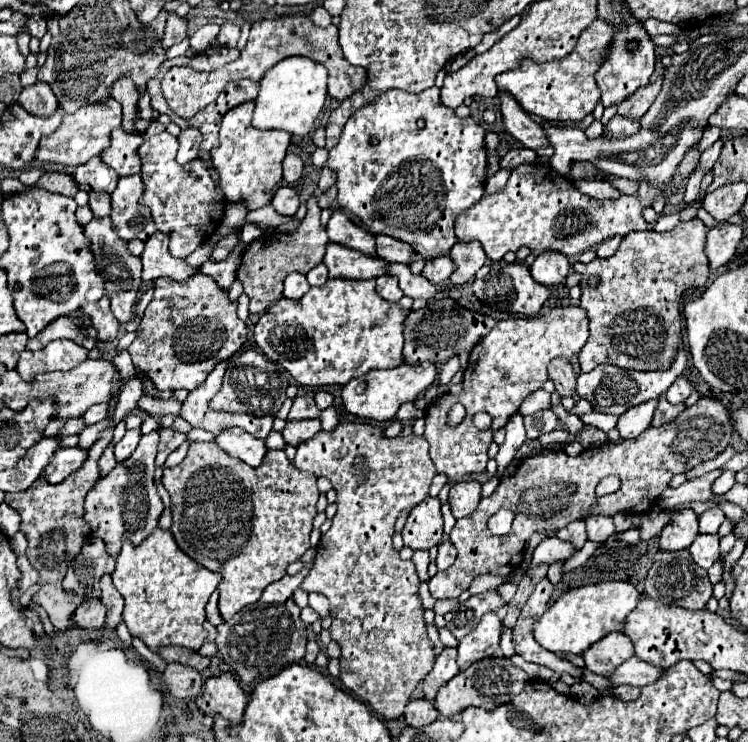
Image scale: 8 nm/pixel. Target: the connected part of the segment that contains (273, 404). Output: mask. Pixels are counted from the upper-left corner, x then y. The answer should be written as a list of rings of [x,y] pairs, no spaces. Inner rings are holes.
[[[247,348],[239,356],[233,356],[231,360],[237,360],[237,366],[229,366],[223,376],[221,390],[211,398],[209,406],[213,410],[225,410],[225,412],[247,412],[255,416],[275,416],[277,410],[285,402],[285,390],[289,386],[289,374],[281,370],[275,362],[271,362],[265,354]]]

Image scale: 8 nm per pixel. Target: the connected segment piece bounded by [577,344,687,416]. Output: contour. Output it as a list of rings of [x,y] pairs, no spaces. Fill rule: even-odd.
[[[679,344],[677,358],[675,358],[671,370],[667,370],[667,372],[665,370],[657,370],[657,372],[629,372],[629,370],[621,370],[619,366],[613,366],[613,364],[601,364],[601,366],[597,366],[595,370],[591,370],[587,374],[579,374],[577,396],[585,398],[593,406],[595,412],[621,416],[625,410],[665,394],[669,390],[669,386],[681,376],[685,366],[687,366],[687,352],[685,352],[683,344]]]

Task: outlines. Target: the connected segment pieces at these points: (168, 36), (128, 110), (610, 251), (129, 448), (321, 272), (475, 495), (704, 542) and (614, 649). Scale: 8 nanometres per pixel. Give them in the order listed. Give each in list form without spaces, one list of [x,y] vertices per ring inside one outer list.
[[[169,14],[167,24],[165,24],[165,34],[161,40],[163,48],[169,48],[177,42],[181,42],[183,38],[187,38],[187,20],[179,18],[177,14]]]
[[[121,78],[121,82],[117,82],[113,86],[113,98],[123,106],[123,130],[125,132],[133,132],[133,124],[137,120],[137,88],[133,86],[133,82],[129,82],[129,78]]]
[[[614,236],[613,238],[601,243],[596,250],[597,256],[599,258],[611,257],[619,247],[621,240],[621,236]]]
[[[139,428],[125,432],[125,436],[121,438],[121,442],[115,444],[115,460],[117,460],[117,464],[119,462],[125,462],[135,452],[135,448],[139,444],[139,438],[141,438]]]
[[[319,264],[319,266],[315,266],[309,274],[307,274],[307,280],[309,280],[309,284],[311,286],[323,286],[325,282],[327,282],[327,266],[325,264]]]
[[[457,482],[457,484],[451,486],[449,506],[451,506],[451,512],[457,520],[469,516],[477,508],[479,500],[481,500],[481,484],[477,484],[477,482]]]
[[[699,534],[695,538],[695,542],[689,548],[693,560],[701,566],[701,568],[711,568],[719,558],[719,536],[717,534]]]
[[[613,632],[601,638],[597,646],[589,648],[583,658],[585,658],[585,668],[599,674],[599,676],[609,676],[617,666],[627,662],[633,656],[633,642],[621,634]]]

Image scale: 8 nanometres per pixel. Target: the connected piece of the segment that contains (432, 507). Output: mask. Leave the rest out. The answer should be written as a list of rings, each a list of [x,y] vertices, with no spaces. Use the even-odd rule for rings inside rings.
[[[425,498],[413,508],[403,528],[403,542],[413,550],[429,550],[437,546],[443,536],[443,518],[441,518],[439,498]]]

